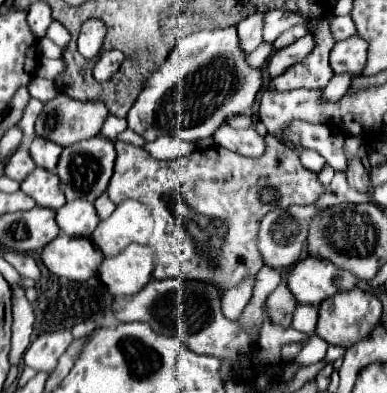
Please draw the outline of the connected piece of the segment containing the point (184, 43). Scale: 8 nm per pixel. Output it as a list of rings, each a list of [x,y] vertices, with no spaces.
[[[236,27],[218,31],[198,31],[182,37],[166,63],[150,75],[146,89],[126,115],[128,129],[154,141],[160,135],[174,135],[182,141],[198,141],[214,131],[236,113],[250,113],[256,93],[262,85],[262,71],[250,69],[238,47]]]

